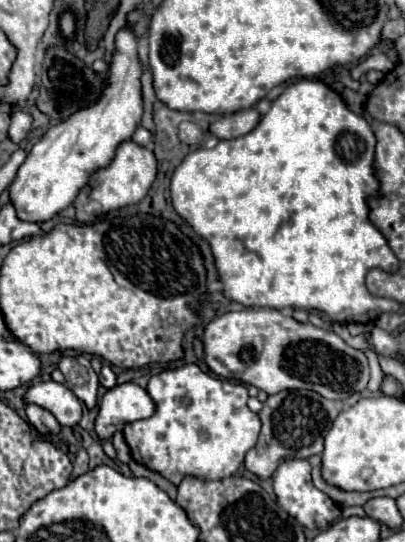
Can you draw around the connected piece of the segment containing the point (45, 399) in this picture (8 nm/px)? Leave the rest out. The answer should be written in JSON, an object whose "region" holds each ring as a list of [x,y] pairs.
{"region":[[[42,381],[26,391],[26,403],[36,403],[48,409],[64,427],[74,427],[82,419],[80,399],[62,383]]]}

